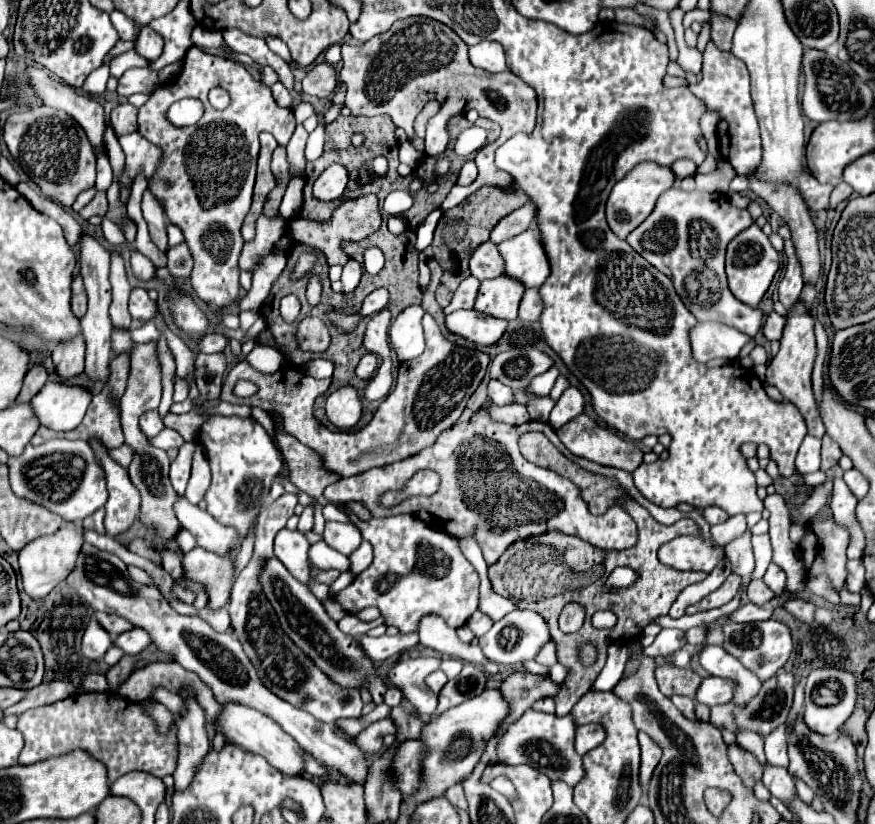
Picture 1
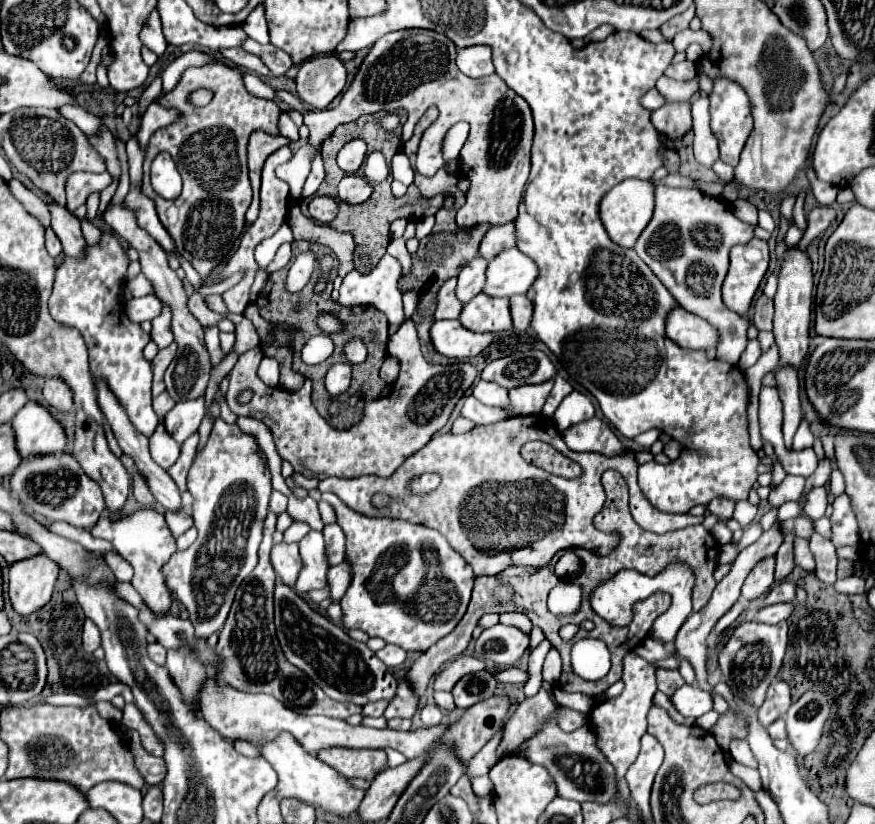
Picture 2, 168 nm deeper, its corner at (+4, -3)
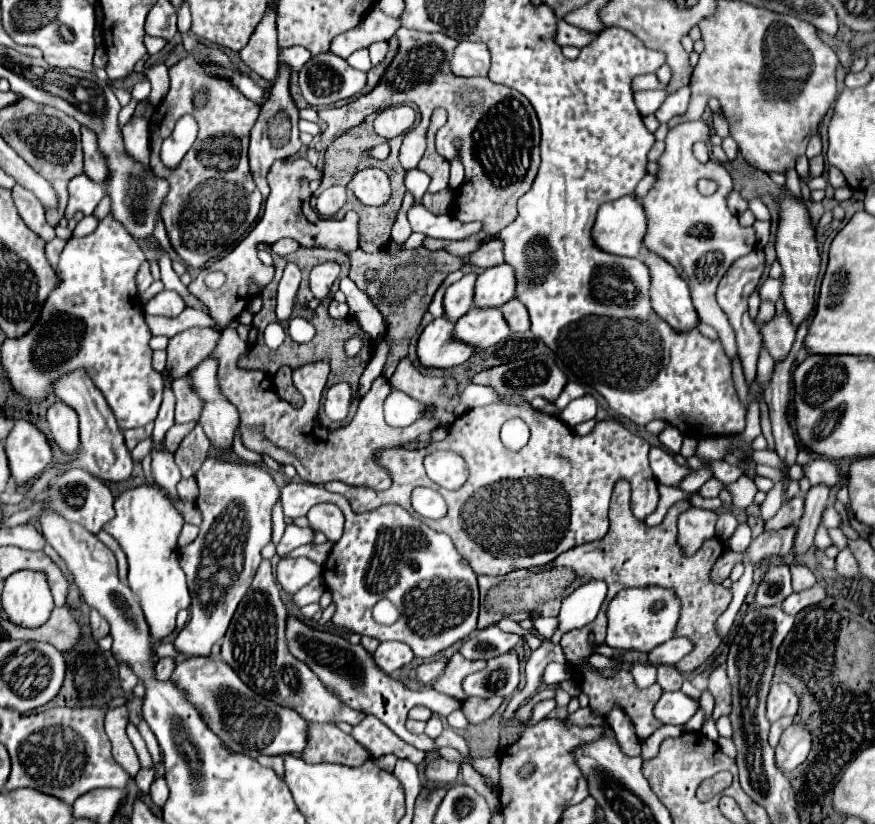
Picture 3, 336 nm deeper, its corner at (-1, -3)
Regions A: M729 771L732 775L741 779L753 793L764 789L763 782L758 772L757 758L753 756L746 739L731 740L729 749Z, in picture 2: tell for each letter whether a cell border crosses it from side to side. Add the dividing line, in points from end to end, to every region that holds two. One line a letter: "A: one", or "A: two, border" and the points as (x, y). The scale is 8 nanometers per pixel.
A: two, border (730, 759), (736, 760), (743, 765), (757, 768)

